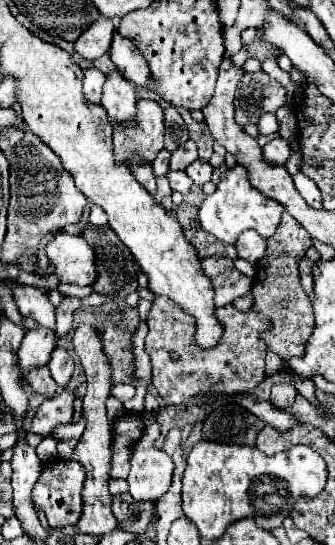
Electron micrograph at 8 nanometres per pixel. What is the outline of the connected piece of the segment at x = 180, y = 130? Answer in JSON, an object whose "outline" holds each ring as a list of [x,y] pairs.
{"outline":[[[165,107],[165,147],[169,153],[187,141],[187,125],[175,107]]]}

